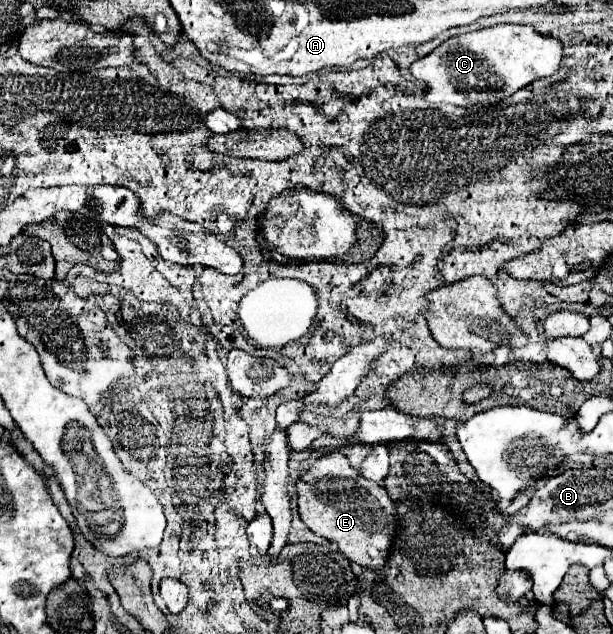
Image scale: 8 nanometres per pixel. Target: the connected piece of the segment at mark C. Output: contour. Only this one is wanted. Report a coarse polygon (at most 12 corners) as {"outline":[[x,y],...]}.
{"outline":[[497,24],[411,64],[431,104],[497,104],[561,66],[561,42]]}

